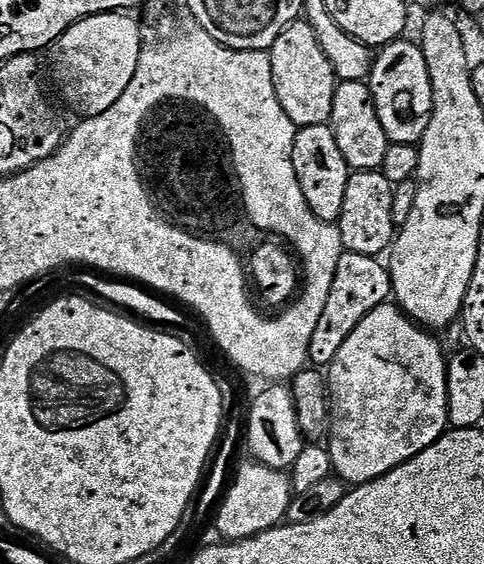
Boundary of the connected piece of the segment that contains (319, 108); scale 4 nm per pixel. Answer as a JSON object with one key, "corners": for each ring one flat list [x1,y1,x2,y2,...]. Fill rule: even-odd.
{"corners":[[298,18,295,23,289,25,287,30,283,30,283,34,279,34,268,53,271,58,275,94,279,98,279,106,287,110,287,118,291,118,291,122,298,128,329,124,333,118,335,90,339,81,308,21]]}

